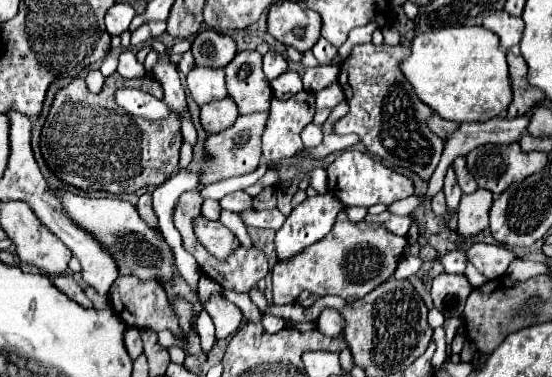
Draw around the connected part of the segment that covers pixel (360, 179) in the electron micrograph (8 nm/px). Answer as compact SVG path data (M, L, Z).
M353 149L343 151L327 167L327 175L329 175L329 193L333 197L337 197L345 207L349 207L349 205L371 207L375 203L391 205L391 203L395 203L399 199L405 199L405 197L413 195L413 183L411 183L411 179L407 179L405 175L399 175L399 173L387 169L383 163L375 161L367 153L353 151Z

